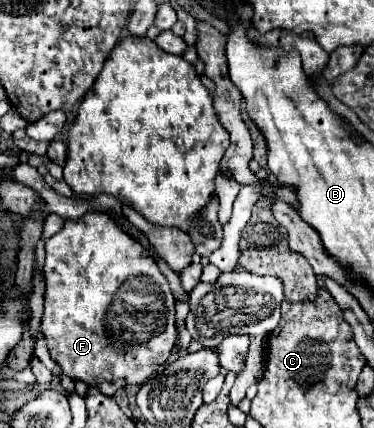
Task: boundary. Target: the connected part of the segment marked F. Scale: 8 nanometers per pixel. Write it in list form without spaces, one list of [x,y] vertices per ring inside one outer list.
[[[88,212],[78,220],[66,220],[62,230],[46,242],[46,296],[42,334],[46,346],[62,372],[72,380],[82,380],[98,388],[102,394],[112,396],[128,384],[144,384],[154,378],[160,366],[170,358],[176,328],[174,328],[174,294],[168,280],[158,270],[156,260],[148,250],[130,238],[110,216]]]

